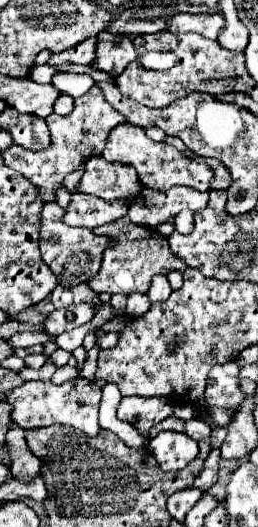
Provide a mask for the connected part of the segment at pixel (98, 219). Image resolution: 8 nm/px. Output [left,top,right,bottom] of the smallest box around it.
[66,193,128,227]

